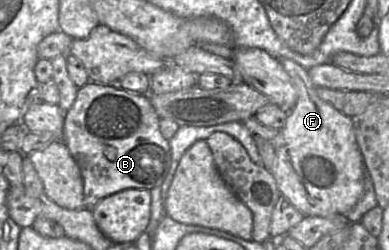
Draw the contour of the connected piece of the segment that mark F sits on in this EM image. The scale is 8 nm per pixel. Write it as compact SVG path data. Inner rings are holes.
M291 59L278 60L298 93L296 106L288 113L285 126L271 141L276 154L272 174L278 189L305 216L346 214L361 198L366 177L353 120L319 98L307 69Z

